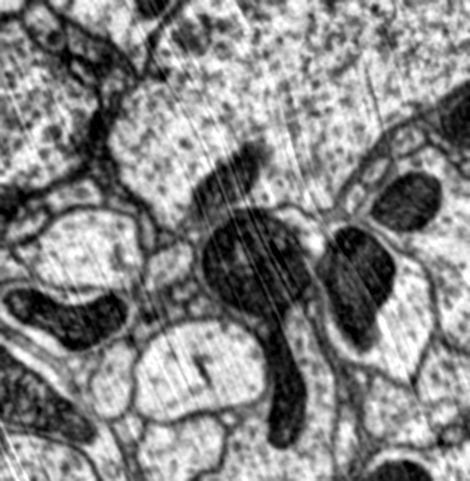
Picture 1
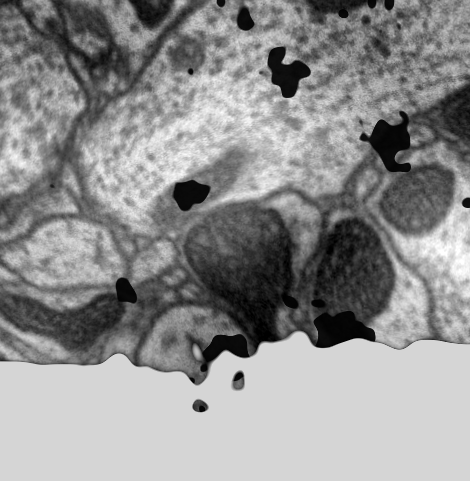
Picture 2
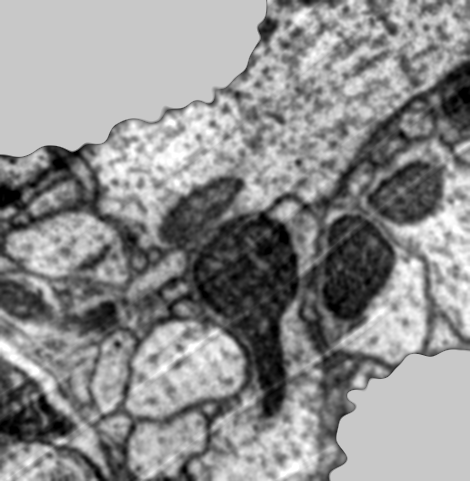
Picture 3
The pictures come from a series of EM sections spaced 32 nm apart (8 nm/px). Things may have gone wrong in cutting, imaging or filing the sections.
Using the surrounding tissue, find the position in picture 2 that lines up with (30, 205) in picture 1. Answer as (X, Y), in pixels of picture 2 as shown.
(12, 212)

